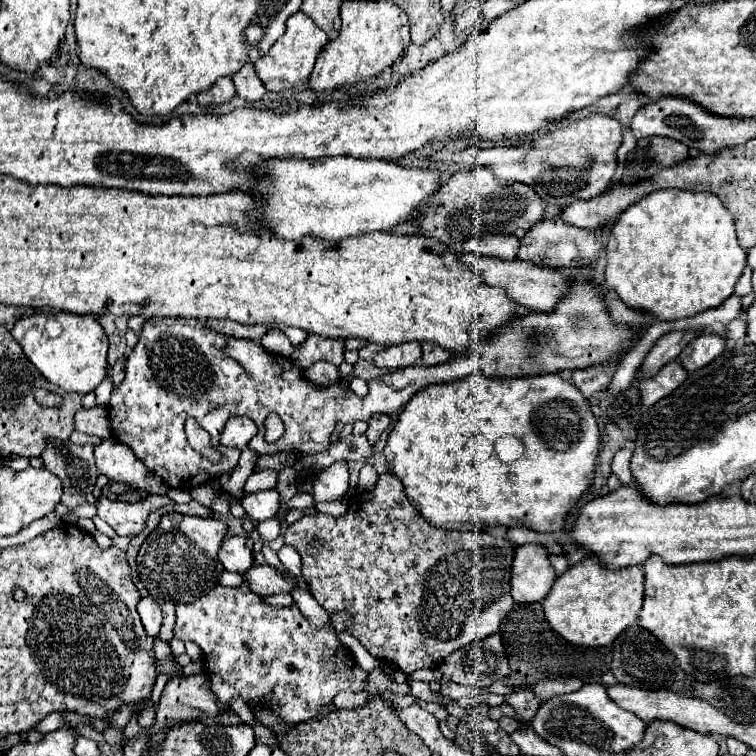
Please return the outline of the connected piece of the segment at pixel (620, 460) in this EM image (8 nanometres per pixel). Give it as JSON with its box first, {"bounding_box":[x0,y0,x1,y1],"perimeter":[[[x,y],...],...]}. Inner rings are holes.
{"bounding_box":[612,447,634,485],"perimeter":[[[624,447],[614,455],[614,461],[612,461],[612,473],[620,479],[622,485],[632,485],[634,483],[632,473],[630,473],[630,457],[632,457],[632,449]]]}

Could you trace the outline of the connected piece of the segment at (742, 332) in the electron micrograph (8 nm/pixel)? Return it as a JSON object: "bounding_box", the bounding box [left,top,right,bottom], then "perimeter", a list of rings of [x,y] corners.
{"bounding_box":[726,319,746,339],"perimeter":[[[734,319],[730,325],[728,325],[728,333],[726,337],[730,339],[744,339],[746,337],[746,321],[744,319]]]}

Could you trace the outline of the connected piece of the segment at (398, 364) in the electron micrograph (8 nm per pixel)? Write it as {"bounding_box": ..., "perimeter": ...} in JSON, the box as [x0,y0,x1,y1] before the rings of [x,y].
{"bounding_box":[374,343,422,369],"perimeter":[[[420,343],[390,345],[374,355],[374,363],[376,363],[376,367],[382,367],[382,369],[402,369],[402,367],[418,363],[418,359],[422,355],[420,351],[422,351]]]}

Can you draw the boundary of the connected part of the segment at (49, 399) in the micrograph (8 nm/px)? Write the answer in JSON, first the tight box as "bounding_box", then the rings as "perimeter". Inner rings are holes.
{"bounding_box":[36,389,62,407],"perimeter":[[[40,389],[40,391],[36,391],[36,401],[38,401],[40,405],[50,407],[50,405],[54,405],[54,403],[62,403],[62,397],[60,397],[58,393],[52,393],[52,391],[46,391],[46,389]]]}

